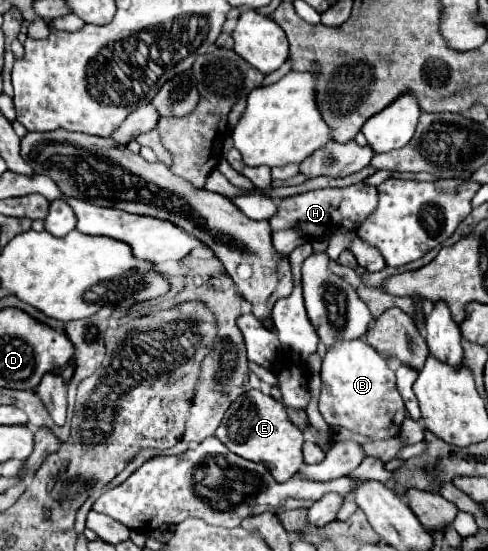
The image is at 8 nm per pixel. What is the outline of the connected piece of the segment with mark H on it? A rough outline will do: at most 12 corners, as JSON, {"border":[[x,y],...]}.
{"border":[[376,186],[320,188],[282,198],[272,232],[322,238],[344,220],[360,226]]}

